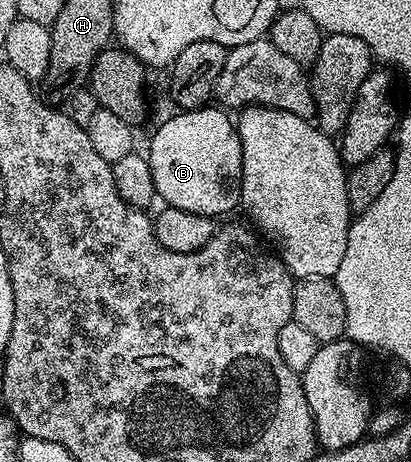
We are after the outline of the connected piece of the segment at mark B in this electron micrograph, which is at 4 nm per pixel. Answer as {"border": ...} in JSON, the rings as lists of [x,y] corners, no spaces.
{"border":[[[201,107],[173,112],[169,121],[164,121],[156,129],[152,142],[146,148],[146,156],[150,163],[150,171],[154,175],[156,196],[165,206],[194,211],[198,215],[206,215],[220,219],[223,213],[241,204],[240,180],[242,179],[242,143],[238,139],[238,131],[233,118],[223,108]]]}

